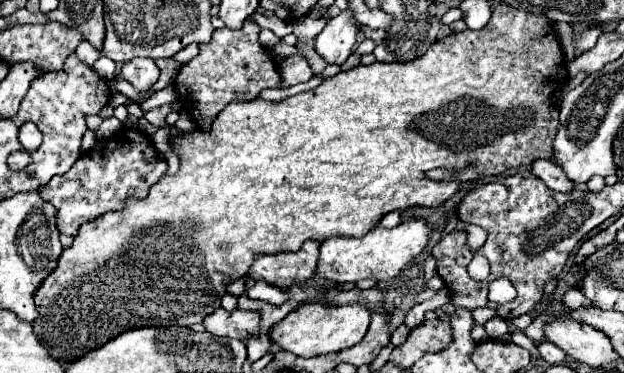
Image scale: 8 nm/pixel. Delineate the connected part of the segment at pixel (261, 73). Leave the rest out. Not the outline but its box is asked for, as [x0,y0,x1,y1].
[175,20,279,130]

